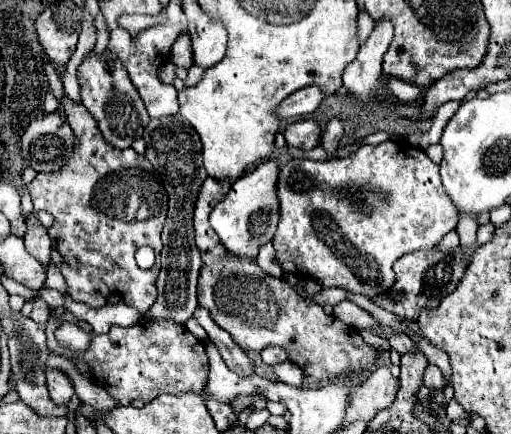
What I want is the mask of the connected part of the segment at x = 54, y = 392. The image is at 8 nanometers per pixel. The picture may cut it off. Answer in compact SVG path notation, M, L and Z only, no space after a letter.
M47 369L47 389L55 405L67 405L73 397L73 385L69 385L69 379L65 379L63 373L57 373L55 369Z

